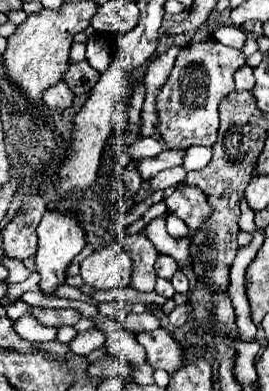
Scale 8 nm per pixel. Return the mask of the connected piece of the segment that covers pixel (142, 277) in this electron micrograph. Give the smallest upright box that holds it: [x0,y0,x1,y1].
[125,233,159,291]

